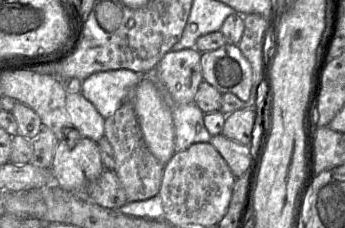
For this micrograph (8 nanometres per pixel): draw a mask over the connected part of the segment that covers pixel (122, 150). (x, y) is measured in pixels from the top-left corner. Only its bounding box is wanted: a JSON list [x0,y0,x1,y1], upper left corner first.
[104,101,164,202]

